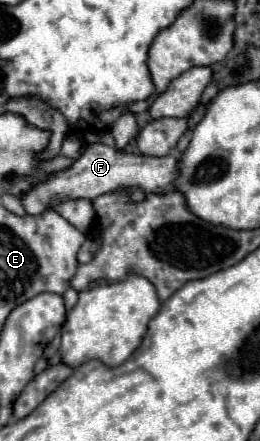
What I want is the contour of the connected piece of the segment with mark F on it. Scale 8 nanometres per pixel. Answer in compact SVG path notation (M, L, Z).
M95 143L89 145L83 155L67 169L49 173L45 181L37 183L29 193L21 197L21 205L27 215L41 215L63 201L71 199L95 199L103 193L139 187L143 191L173 191L173 179L177 177L177 157L145 157L145 155L127 155L123 151L115 151L113 147Z

